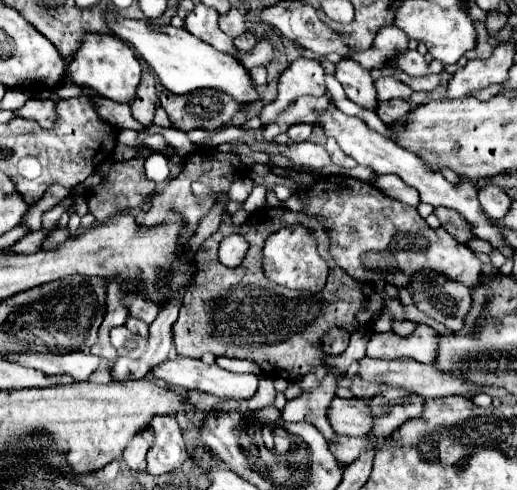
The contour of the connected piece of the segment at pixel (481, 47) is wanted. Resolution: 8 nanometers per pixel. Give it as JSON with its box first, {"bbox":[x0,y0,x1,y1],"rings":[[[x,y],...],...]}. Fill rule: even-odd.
{"bbox":[466,26,492,60],"rings":[[[478,26],[478,46],[476,48],[472,48],[468,54],[466,54],[466,58],[482,58],[482,60],[486,60],[486,58],[490,58],[492,56],[492,44],[490,44],[490,36],[488,36],[488,30],[484,28],[484,26]]]}

